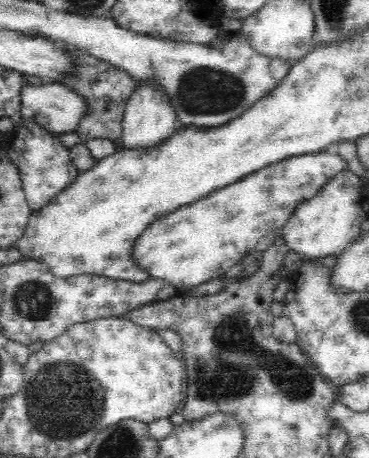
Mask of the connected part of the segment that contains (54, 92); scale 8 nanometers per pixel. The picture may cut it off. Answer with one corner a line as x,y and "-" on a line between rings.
33,80
20,91
21,118
23,121
34,120
34,123
48,129
55,136
76,131
80,119
87,113
86,100
62,83
45,83

